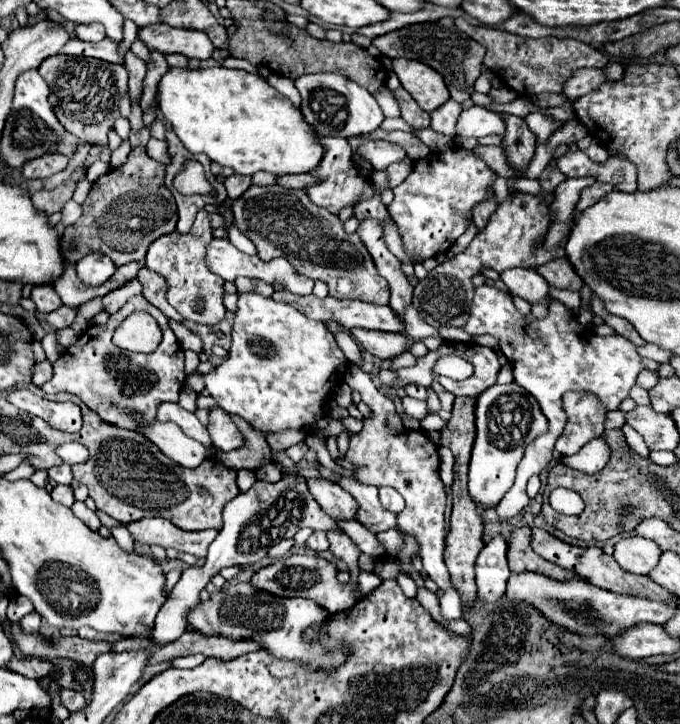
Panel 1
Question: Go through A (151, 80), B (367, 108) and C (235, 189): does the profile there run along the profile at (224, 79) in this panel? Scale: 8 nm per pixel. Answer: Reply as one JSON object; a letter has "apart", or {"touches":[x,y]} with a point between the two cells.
{"A":{"touches":[160,80]},"B":{"touches":[308,122]},"C":{"touches":[242,175]}}

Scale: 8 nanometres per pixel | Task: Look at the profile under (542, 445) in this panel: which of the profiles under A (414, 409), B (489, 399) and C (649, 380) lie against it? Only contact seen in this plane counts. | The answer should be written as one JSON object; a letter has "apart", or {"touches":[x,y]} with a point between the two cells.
{"A":"apart","B":{"touches":[531,440]},"C":{"touches":[637,376]}}

